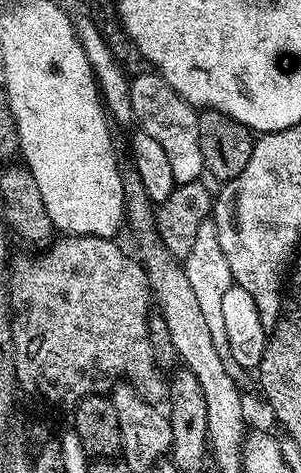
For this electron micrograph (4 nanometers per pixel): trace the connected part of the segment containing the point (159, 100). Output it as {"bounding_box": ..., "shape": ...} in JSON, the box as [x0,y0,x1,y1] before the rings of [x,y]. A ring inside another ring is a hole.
{"bounding_box":[129,73,205,184],"shape":[[[158,73],[134,76],[131,79],[129,101],[138,130],[149,133],[149,137],[155,138],[161,144],[161,150],[173,168],[176,184],[196,182],[205,171],[201,157],[199,111],[186,103],[175,92],[173,85],[169,85],[169,81],[162,79]]]}

